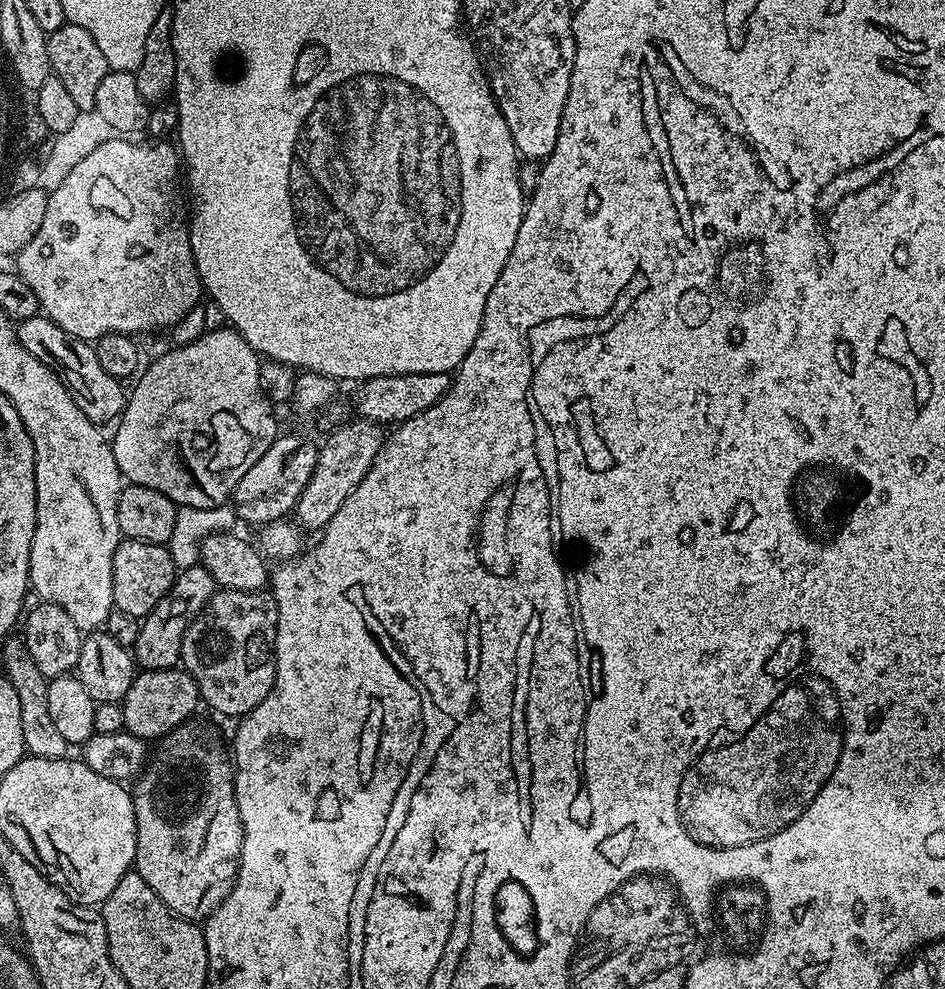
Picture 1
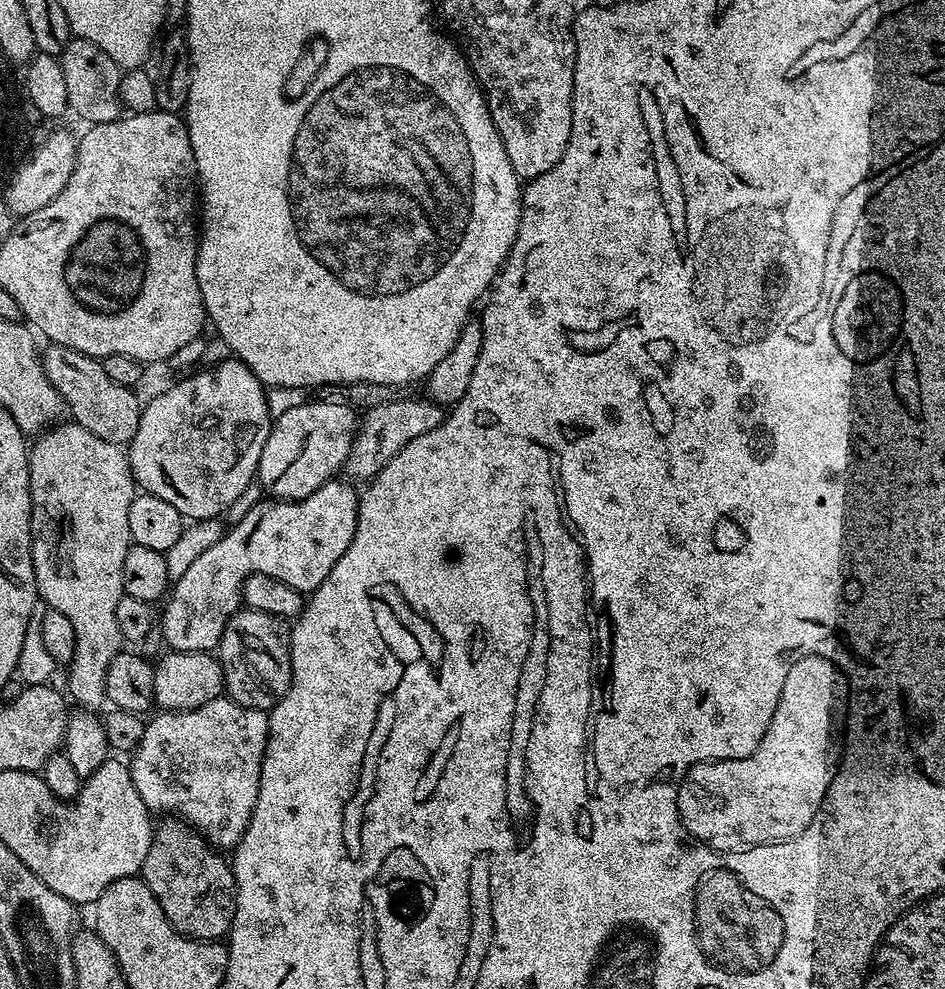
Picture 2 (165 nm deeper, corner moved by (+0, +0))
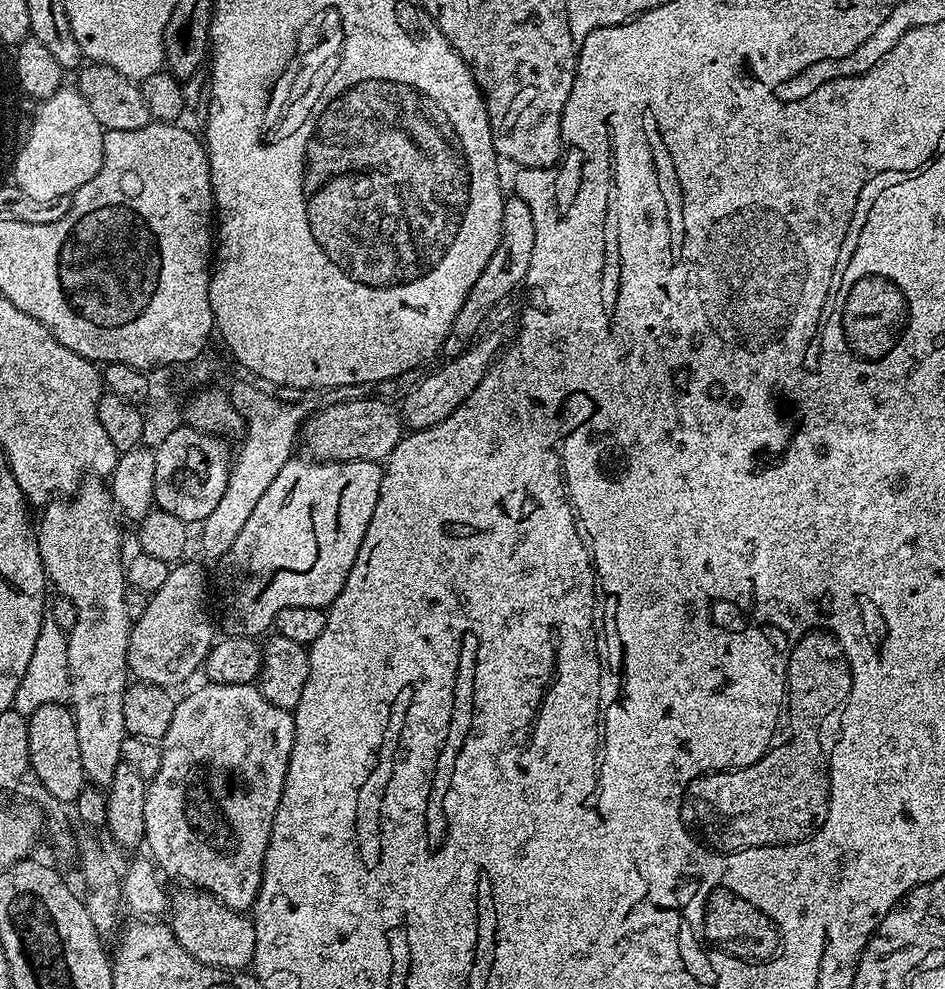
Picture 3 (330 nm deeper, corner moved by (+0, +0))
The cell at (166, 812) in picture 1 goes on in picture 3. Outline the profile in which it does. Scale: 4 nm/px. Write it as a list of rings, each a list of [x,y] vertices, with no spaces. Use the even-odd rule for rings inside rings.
[[[191,886],[170,900],[170,927],[176,940],[198,962],[225,970],[244,970],[254,958],[254,926],[247,915],[226,907],[217,896]]]

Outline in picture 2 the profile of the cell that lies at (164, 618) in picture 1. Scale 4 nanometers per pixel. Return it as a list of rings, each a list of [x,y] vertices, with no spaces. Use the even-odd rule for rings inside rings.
[[[333,478],[314,490],[314,494],[305,500],[261,498],[257,501],[241,521],[233,523],[223,533],[220,541],[203,550],[187,567],[186,574],[171,585],[168,605],[164,612],[162,608],[158,620],[158,632],[159,635],[164,635],[167,647],[173,652],[212,652],[219,649],[220,639],[230,618],[241,611],[244,579],[253,572],[265,572],[270,578],[278,578],[278,582],[286,582],[286,586],[295,592],[310,594],[322,586],[322,582],[326,582],[326,574],[334,570],[334,562],[346,554],[346,546],[350,546],[354,538],[358,492],[351,488],[351,483],[348,484],[343,484],[340,478]]]

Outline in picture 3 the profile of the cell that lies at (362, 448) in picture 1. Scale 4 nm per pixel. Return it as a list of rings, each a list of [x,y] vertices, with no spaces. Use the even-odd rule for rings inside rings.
[[[487,332],[477,336],[461,356],[445,359],[445,364],[437,372],[430,373],[426,378],[424,376],[405,397],[402,401],[402,419],[409,429],[438,426],[438,422],[450,418],[450,414],[454,414],[454,410],[458,410],[458,406],[462,406],[462,402],[466,402],[466,398],[474,394],[474,386],[482,382],[482,378],[492,367],[502,348],[499,334]]]

